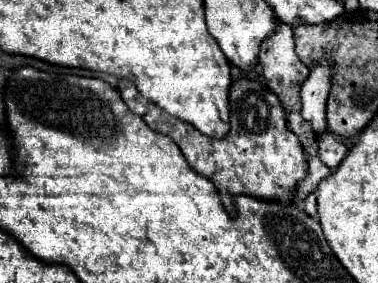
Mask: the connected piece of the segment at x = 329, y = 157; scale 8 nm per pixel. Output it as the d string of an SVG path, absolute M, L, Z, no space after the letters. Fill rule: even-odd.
M324 133L318 143L320 143L320 155L318 155L318 157L320 157L330 169L336 169L338 163L346 157L348 147L346 147L336 135L332 135L332 133Z

